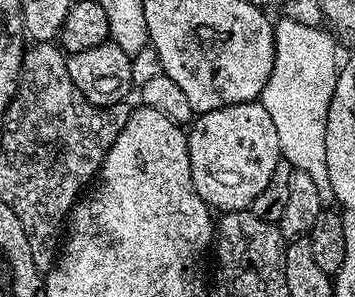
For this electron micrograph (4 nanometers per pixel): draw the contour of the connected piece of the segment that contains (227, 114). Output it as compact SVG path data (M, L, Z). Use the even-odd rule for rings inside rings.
M261 102L248 104L229 104L211 112L203 112L189 125L186 138L190 155L190 173L196 194L211 209L222 208L223 213L249 209L250 203L264 190L268 178L272 178L272 170L282 159L280 134L276 132L276 122L272 122L272 114Z

